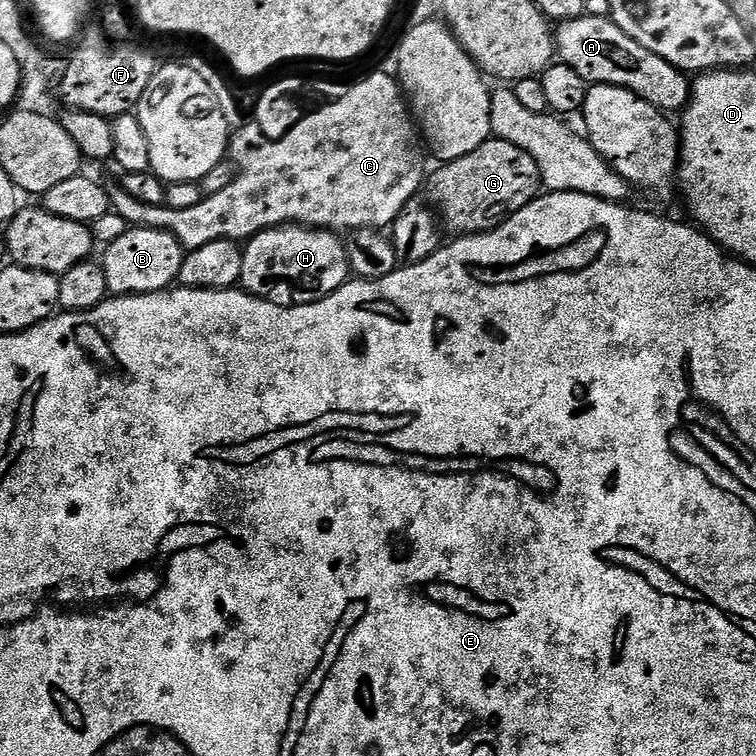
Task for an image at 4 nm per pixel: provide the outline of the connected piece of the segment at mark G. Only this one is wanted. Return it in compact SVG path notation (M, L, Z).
M490 138L478 146L478 150L441 163L439 167L430 176L432 196L440 203L440 216L445 226L456 236L472 236L476 232L494 230L542 192L538 162L534 162L526 150L505 140Z

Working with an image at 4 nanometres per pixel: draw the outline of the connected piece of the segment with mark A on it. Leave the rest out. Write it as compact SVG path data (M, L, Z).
M587 14L565 20L555 29L556 49L561 61L569 64L583 80L593 84L613 84L628 88L665 114L679 113L687 108L690 99L690 80L670 62L658 58L650 50L638 46L608 16Z

